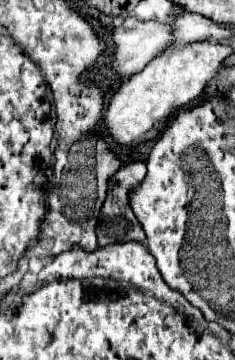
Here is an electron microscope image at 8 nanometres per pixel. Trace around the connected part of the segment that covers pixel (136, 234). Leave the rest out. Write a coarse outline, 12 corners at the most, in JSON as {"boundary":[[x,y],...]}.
{"boundary":[[143,161],[109,179],[97,223],[99,247],[145,241],[129,207],[129,191],[143,181]]}

